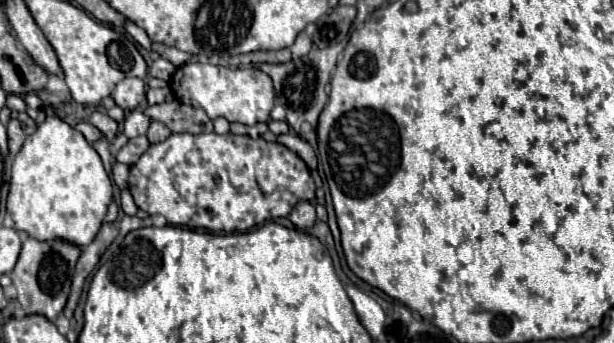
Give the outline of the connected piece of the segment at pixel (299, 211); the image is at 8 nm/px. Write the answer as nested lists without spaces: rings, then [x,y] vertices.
[[[300,202],[300,204],[296,204],[296,206],[292,208],[292,212],[290,212],[288,218],[290,218],[290,222],[292,222],[296,228],[308,230],[308,228],[312,228],[314,222],[316,222],[316,212],[314,212],[314,206],[312,206],[310,202]]]

